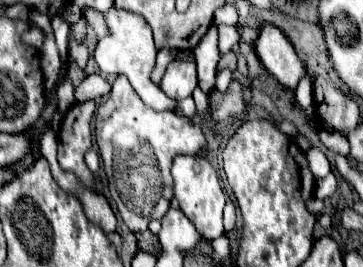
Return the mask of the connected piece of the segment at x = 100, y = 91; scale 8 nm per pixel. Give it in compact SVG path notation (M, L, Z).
M88 75L76 89L74 89L74 97L76 101L88 101L88 99L98 99L110 93L110 83L100 77L100 75Z

